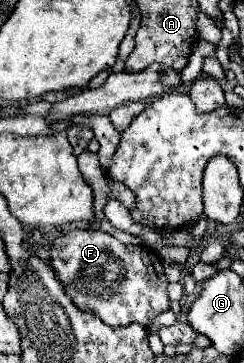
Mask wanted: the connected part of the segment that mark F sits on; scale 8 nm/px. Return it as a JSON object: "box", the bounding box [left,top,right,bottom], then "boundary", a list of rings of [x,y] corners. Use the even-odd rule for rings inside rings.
{"box":[51,230,169,326],"boundary":[[[71,230],[69,234],[59,236],[51,248],[51,268],[55,270],[57,280],[63,284],[65,294],[79,310],[97,314],[109,326],[127,326],[131,322],[151,326],[161,312],[169,310],[167,280],[163,268],[155,270],[155,262],[159,262],[159,258],[153,250],[145,246],[125,246],[101,230]]]}

